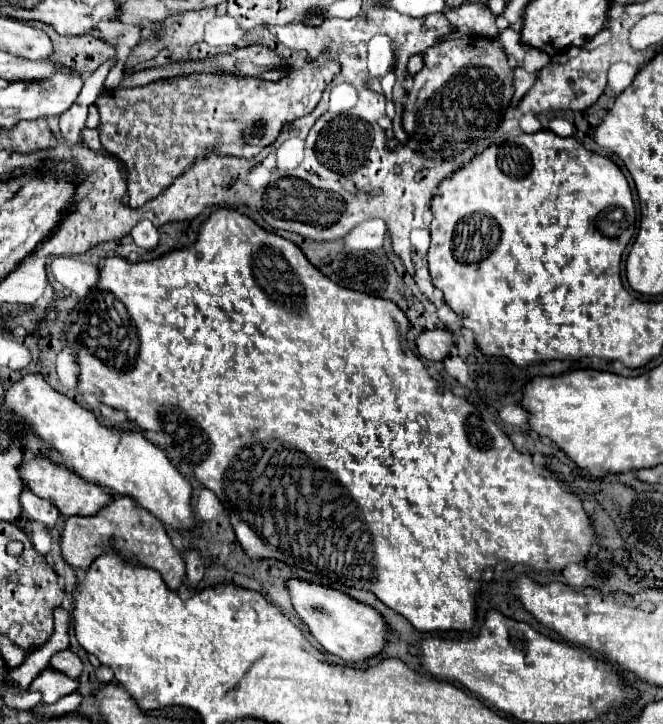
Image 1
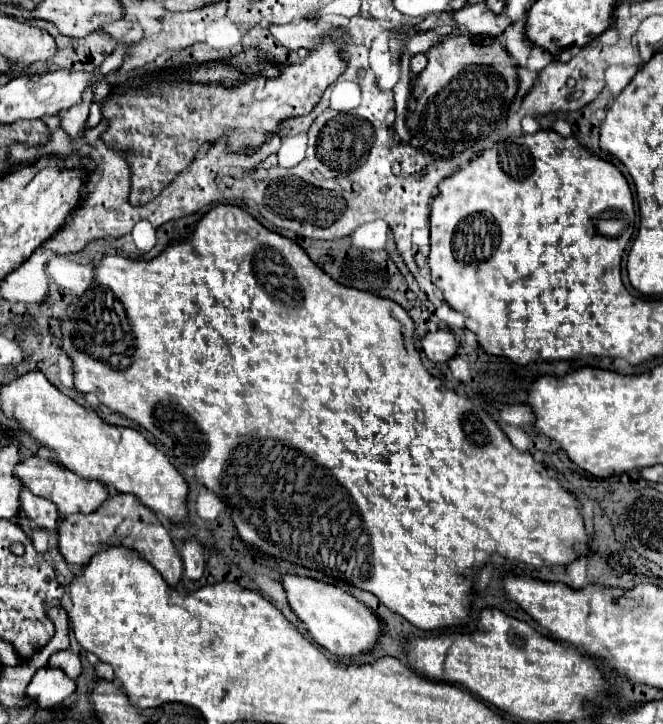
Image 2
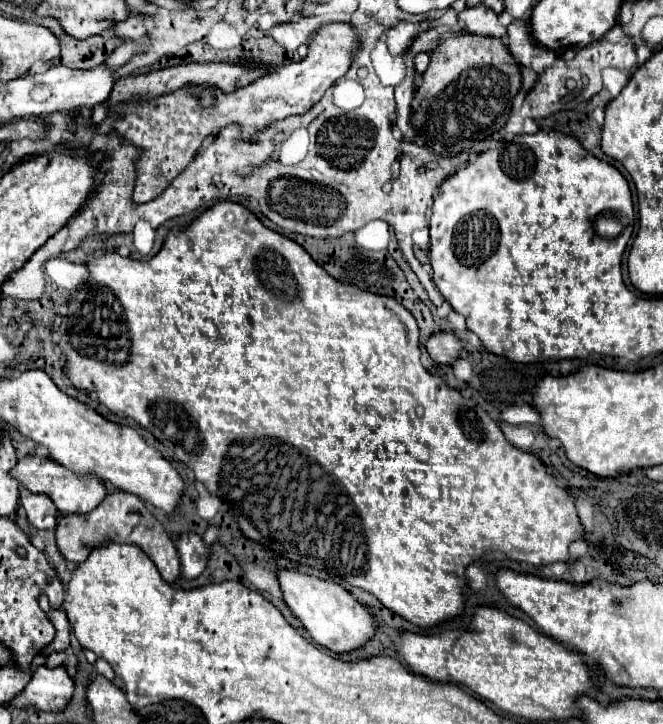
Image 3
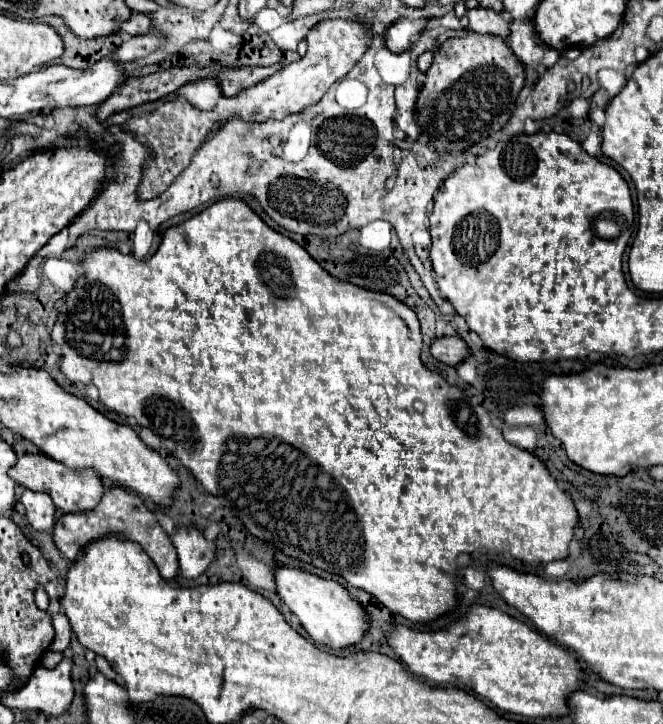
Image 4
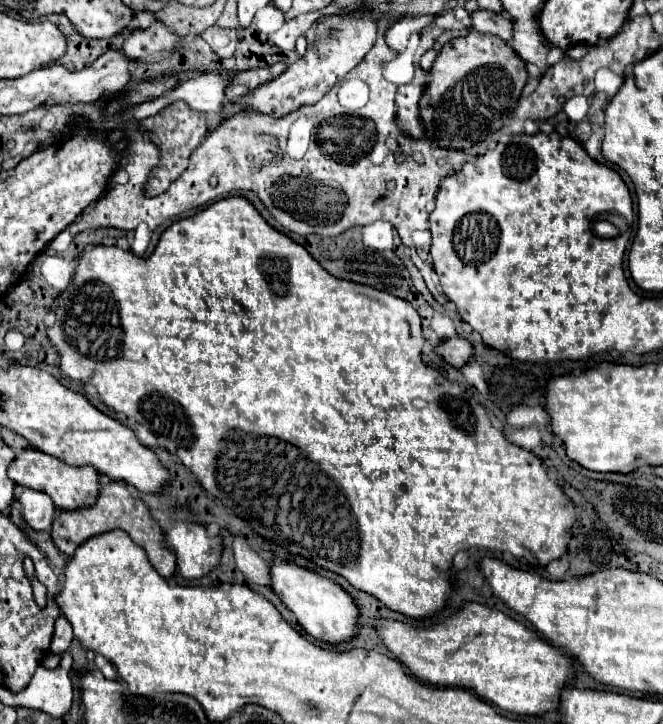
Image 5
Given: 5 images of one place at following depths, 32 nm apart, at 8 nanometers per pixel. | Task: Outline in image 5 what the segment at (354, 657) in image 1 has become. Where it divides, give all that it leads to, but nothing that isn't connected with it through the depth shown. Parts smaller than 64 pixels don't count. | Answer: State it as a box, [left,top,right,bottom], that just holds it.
[270,560,356,644]

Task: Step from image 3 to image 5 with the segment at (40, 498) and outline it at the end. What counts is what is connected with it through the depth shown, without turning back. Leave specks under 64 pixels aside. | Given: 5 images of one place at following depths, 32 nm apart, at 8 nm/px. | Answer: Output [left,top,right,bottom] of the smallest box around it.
[18,488,56,532]

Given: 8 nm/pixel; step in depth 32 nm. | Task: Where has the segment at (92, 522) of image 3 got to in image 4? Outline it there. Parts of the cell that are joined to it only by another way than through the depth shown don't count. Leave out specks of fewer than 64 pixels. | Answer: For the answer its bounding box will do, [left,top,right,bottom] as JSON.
[54,486,178,580]

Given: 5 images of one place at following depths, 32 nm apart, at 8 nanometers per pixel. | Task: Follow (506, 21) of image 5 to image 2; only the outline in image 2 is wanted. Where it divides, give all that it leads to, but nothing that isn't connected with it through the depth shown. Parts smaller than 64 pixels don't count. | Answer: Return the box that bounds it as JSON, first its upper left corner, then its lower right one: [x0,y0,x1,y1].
[454,4,502,36]

